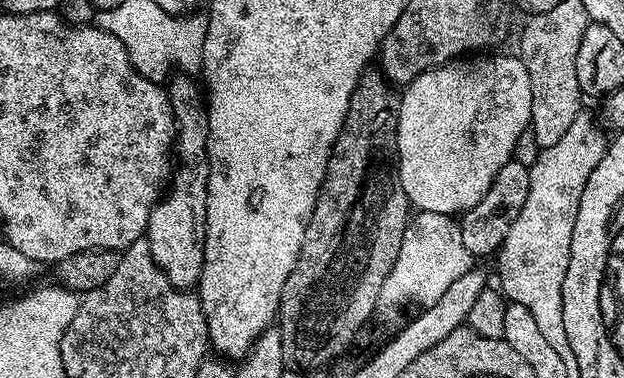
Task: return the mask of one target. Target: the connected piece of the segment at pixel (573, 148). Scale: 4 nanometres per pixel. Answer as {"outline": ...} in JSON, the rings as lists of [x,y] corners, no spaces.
{"outline":[[[582,110],[555,146],[547,146],[536,153],[538,156],[533,164],[528,165],[527,200],[515,222],[511,222],[511,230],[507,230],[507,238],[495,256],[501,271],[499,288],[506,301],[527,306],[531,318],[539,324],[543,338],[552,342],[560,341],[563,336],[561,290],[569,261],[571,230],[575,226],[583,186],[587,186],[591,170],[599,166],[607,147],[606,129],[602,128],[588,116],[588,111]]]}

